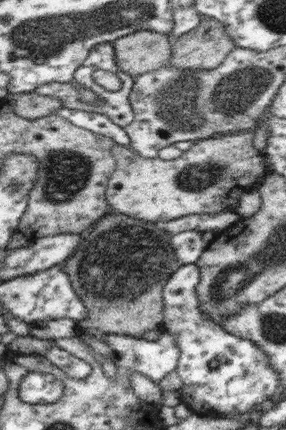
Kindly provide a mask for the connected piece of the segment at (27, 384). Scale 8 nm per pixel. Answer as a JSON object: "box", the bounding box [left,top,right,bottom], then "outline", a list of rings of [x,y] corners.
{"box":[19,373,60,403],"outline":[[[27,373],[19,385],[19,398],[26,403],[52,403],[60,394],[60,380],[50,374]]]}

